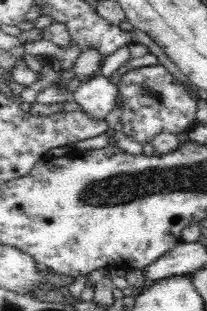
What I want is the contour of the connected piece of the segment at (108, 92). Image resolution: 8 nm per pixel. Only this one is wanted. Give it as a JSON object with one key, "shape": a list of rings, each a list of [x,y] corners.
{"shape":[[[97,74],[91,80],[81,82],[72,94],[72,100],[79,104],[81,112],[90,118],[101,120],[117,106],[115,99],[119,92],[118,85],[110,78],[105,79],[105,76]]]}

